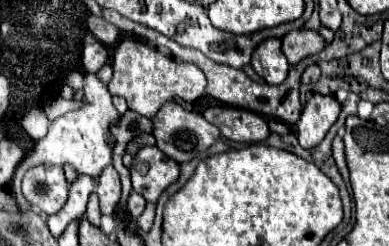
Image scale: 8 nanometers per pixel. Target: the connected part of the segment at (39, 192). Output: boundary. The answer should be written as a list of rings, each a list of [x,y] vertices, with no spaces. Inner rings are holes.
[[[40,165],[28,169],[22,179],[22,193],[26,201],[46,215],[58,213],[68,199],[68,181],[62,167]]]

